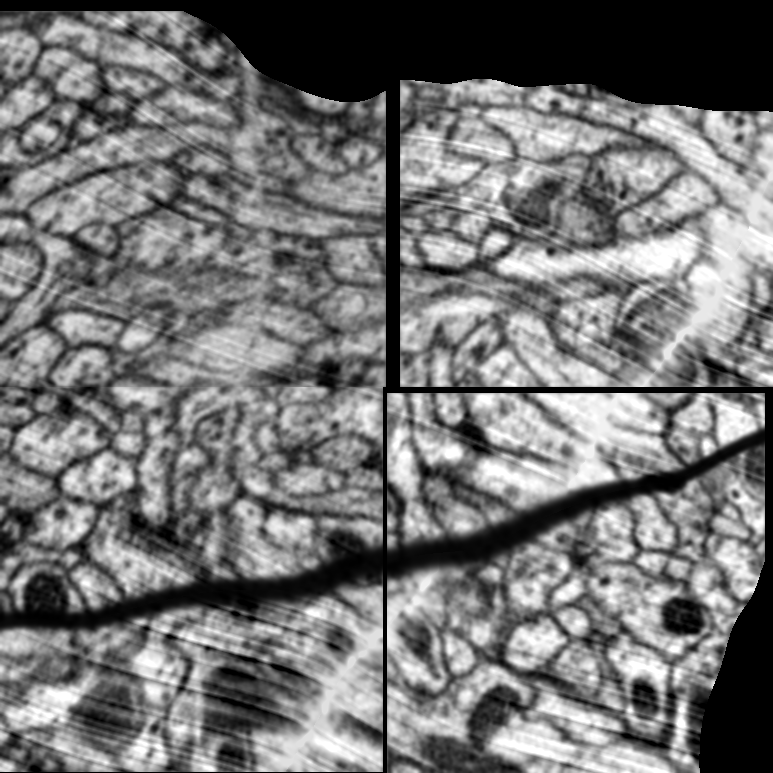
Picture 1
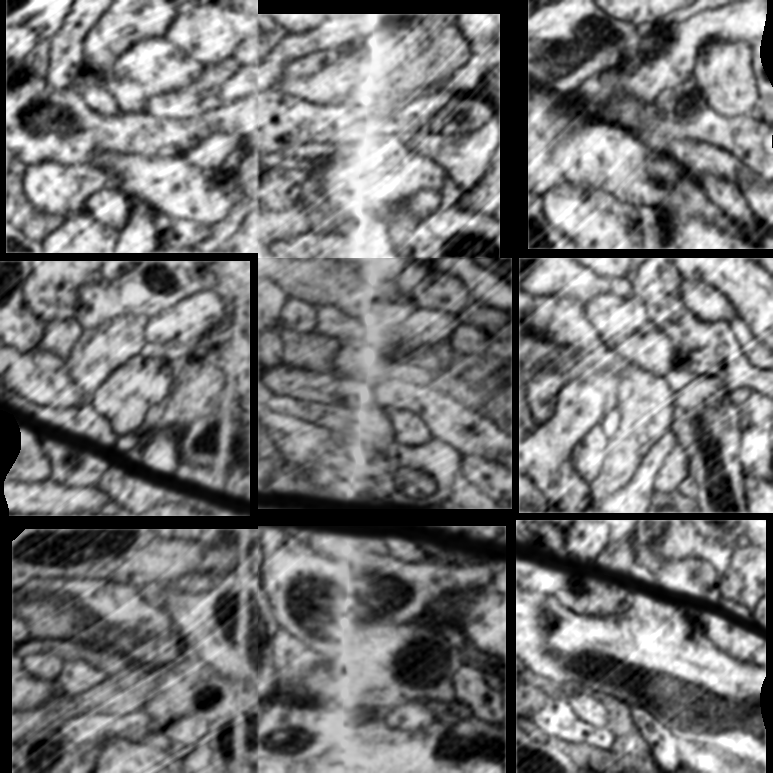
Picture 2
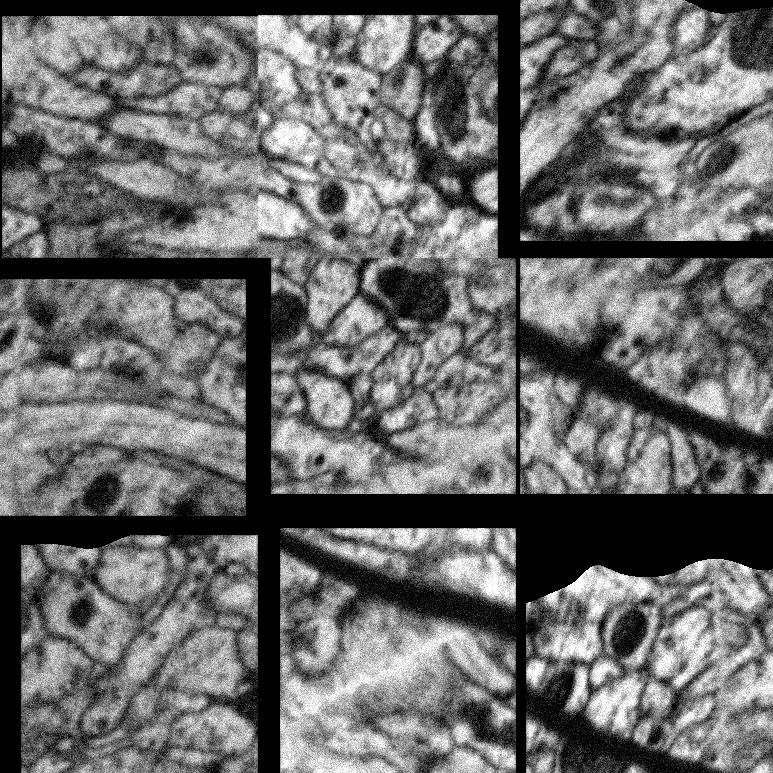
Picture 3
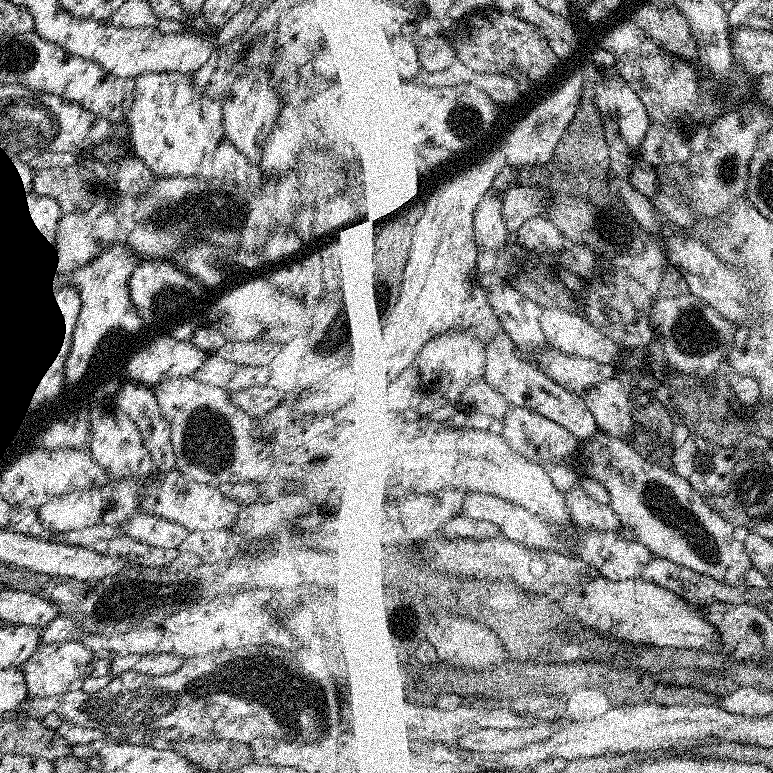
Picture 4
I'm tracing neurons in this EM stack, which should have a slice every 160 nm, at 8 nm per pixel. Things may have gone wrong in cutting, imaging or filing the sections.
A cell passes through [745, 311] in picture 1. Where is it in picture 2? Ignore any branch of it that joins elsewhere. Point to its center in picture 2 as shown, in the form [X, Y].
[726, 73]

